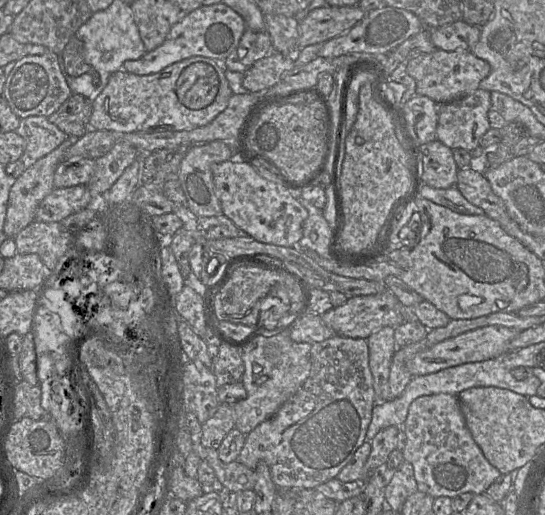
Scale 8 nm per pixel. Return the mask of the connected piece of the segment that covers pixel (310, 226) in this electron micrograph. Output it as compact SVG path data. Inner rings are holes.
M335 124L334 154L330 162L330 182L325 189L327 204L323 210L318 209L302 197L302 190L291 190L292 195L307 210L308 216L305 219L302 229L303 236L298 242L301 248L309 248L320 256L329 258L329 246L336 234L339 222L338 203L334 186L334 176L338 152L337 124Z

